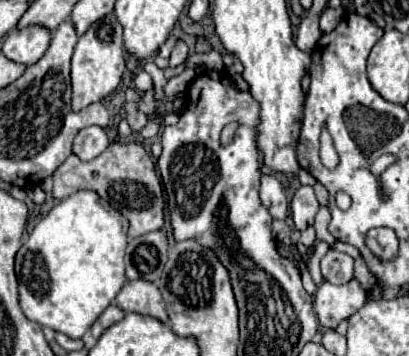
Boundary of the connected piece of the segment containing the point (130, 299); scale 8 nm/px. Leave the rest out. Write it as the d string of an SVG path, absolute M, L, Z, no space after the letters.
M143 278L129 280L117 294L115 304L125 312L147 314L161 322L167 322L167 312L165 312L165 302L161 298L161 292L153 282L145 282Z

